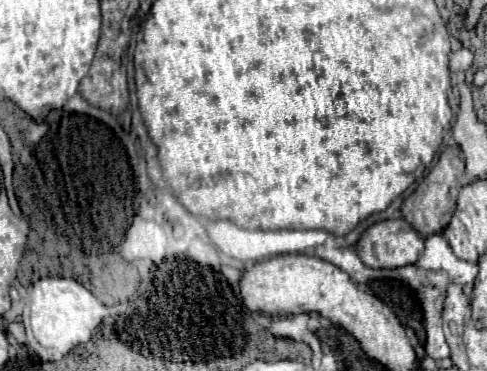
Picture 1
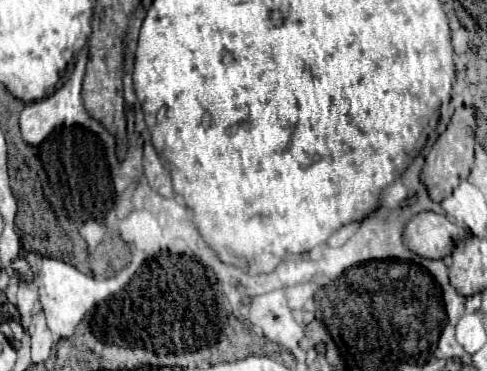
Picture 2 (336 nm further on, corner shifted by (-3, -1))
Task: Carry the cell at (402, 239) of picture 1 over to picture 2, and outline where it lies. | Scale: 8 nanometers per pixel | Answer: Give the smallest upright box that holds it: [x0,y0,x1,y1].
[403,212,471,258]

